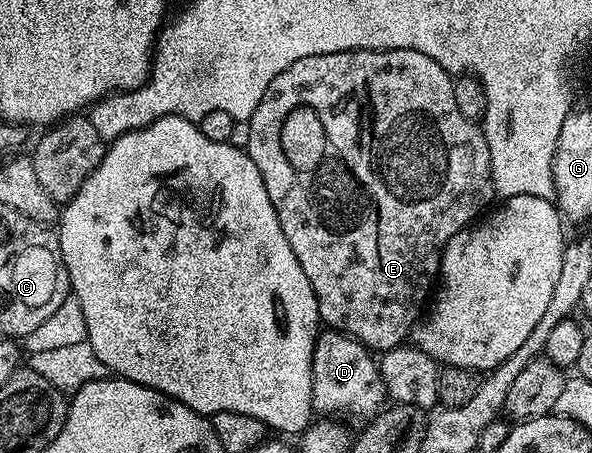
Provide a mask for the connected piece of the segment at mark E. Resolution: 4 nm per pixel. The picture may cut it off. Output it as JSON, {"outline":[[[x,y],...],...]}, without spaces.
{"outline":[[[346,50],[321,56],[305,56],[285,68],[285,72],[281,72],[267,85],[261,104],[257,104],[246,126],[247,155],[253,164],[257,164],[261,180],[265,180],[265,192],[269,192],[269,200],[273,200],[281,232],[285,232],[285,240],[289,240],[289,248],[293,248],[297,264],[301,264],[305,276],[309,276],[309,284],[313,284],[322,325],[348,334],[372,352],[392,350],[404,345],[412,337],[432,297],[433,287],[441,274],[444,248],[453,236],[457,236],[457,232],[472,225],[480,217],[478,214],[490,204],[491,198],[496,197],[491,183],[489,144],[482,129],[461,112],[455,99],[452,75],[441,68],[437,60],[429,60],[429,56],[421,56],[421,52],[412,50]]]}

